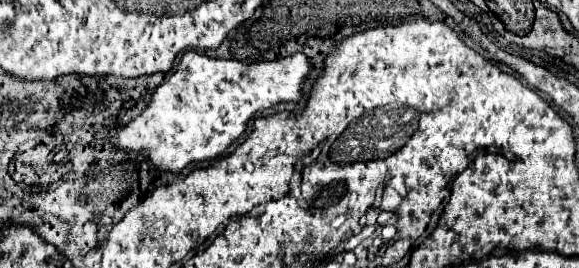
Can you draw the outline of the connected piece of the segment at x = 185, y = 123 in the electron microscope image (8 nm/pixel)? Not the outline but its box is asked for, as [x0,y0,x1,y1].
[117,51,309,173]

